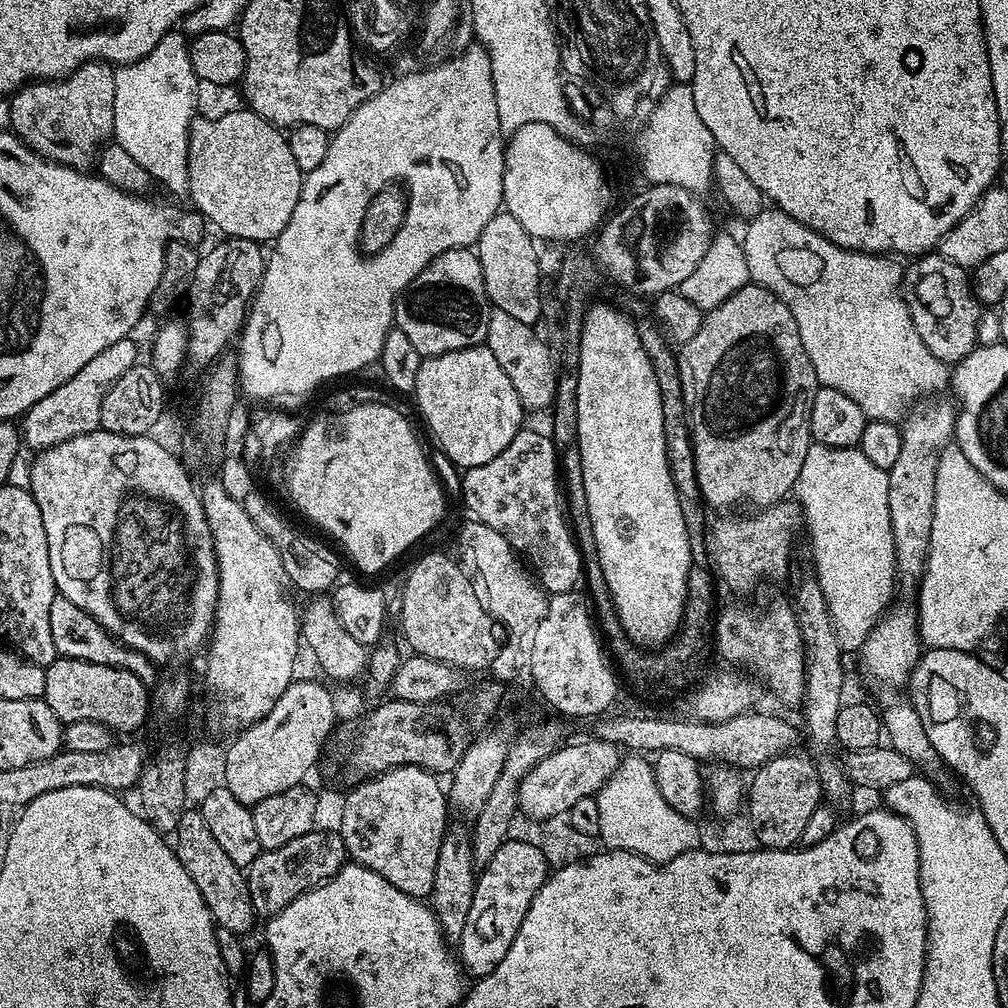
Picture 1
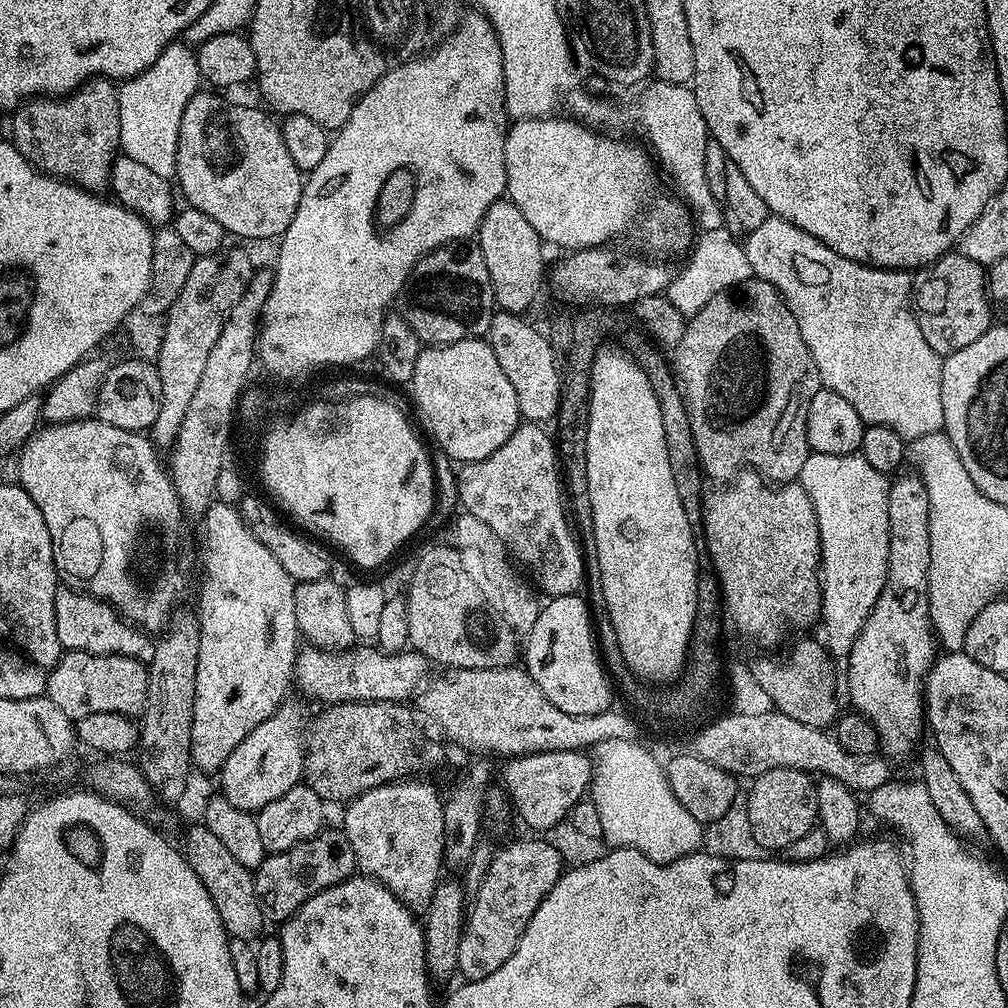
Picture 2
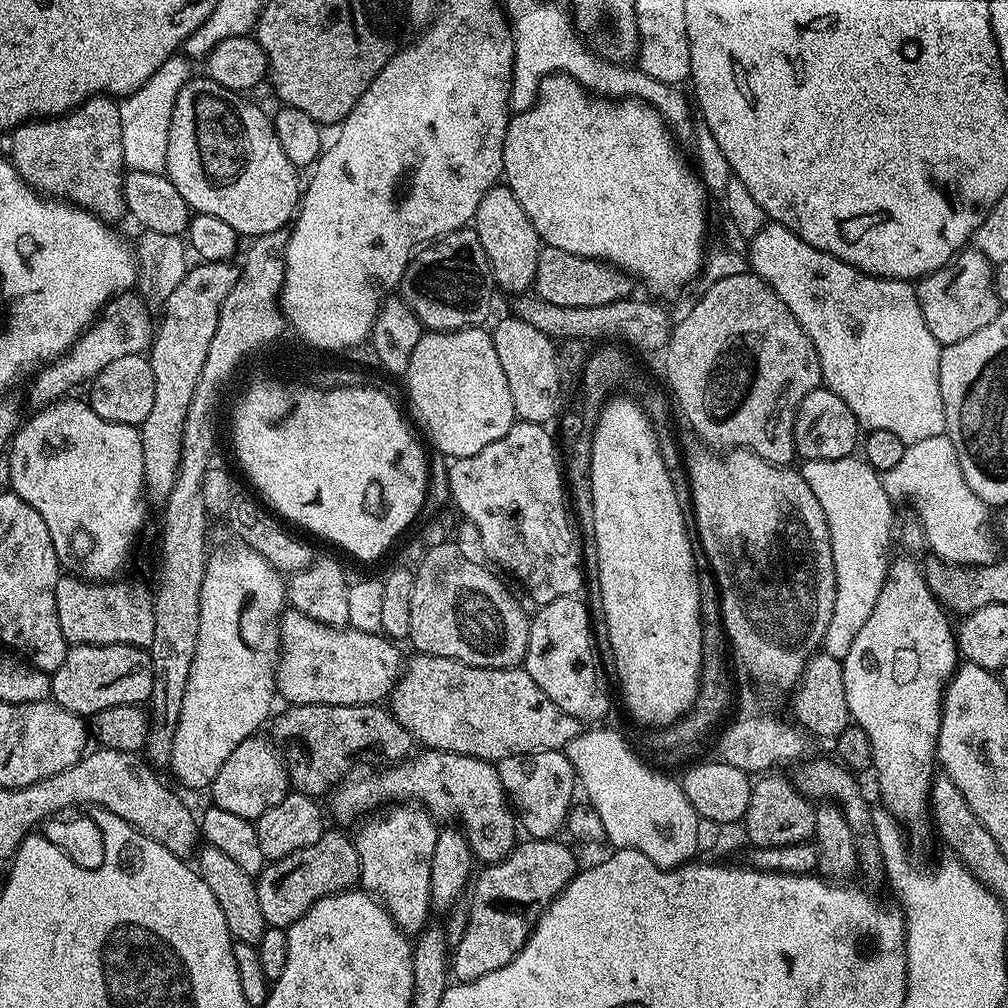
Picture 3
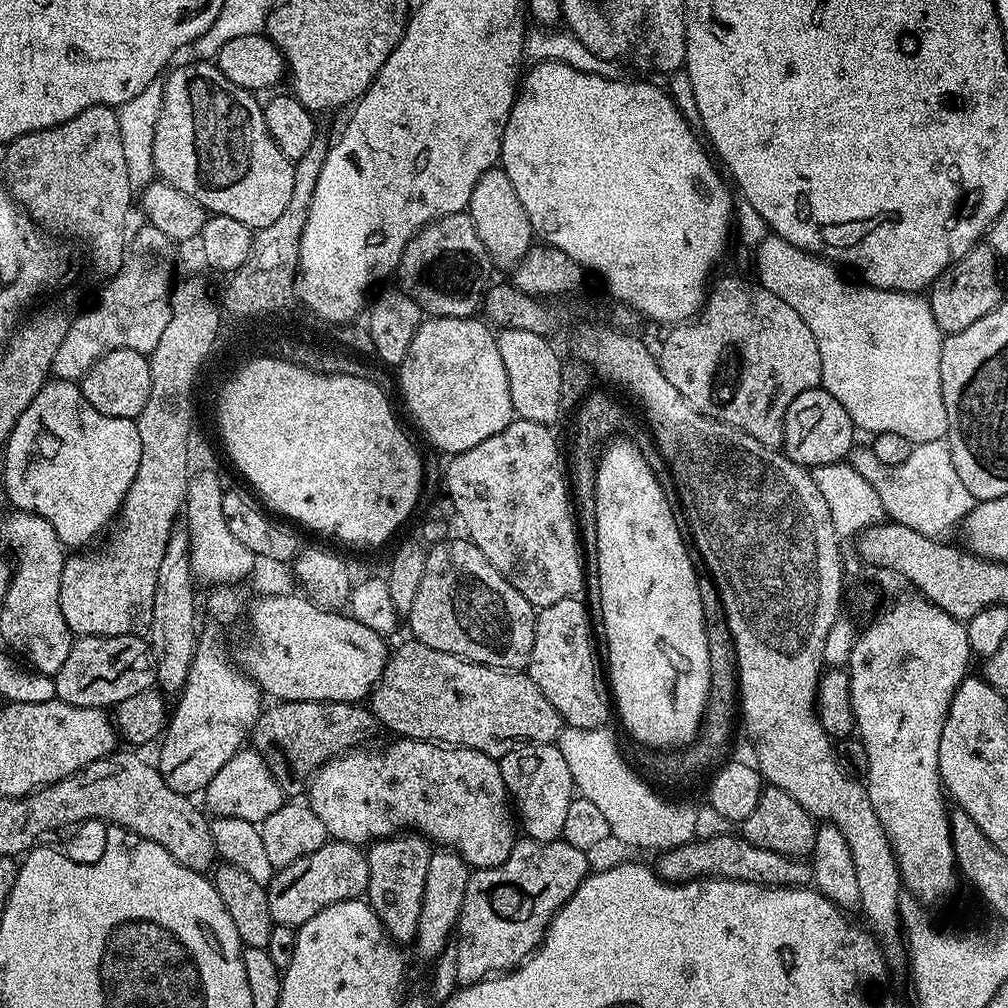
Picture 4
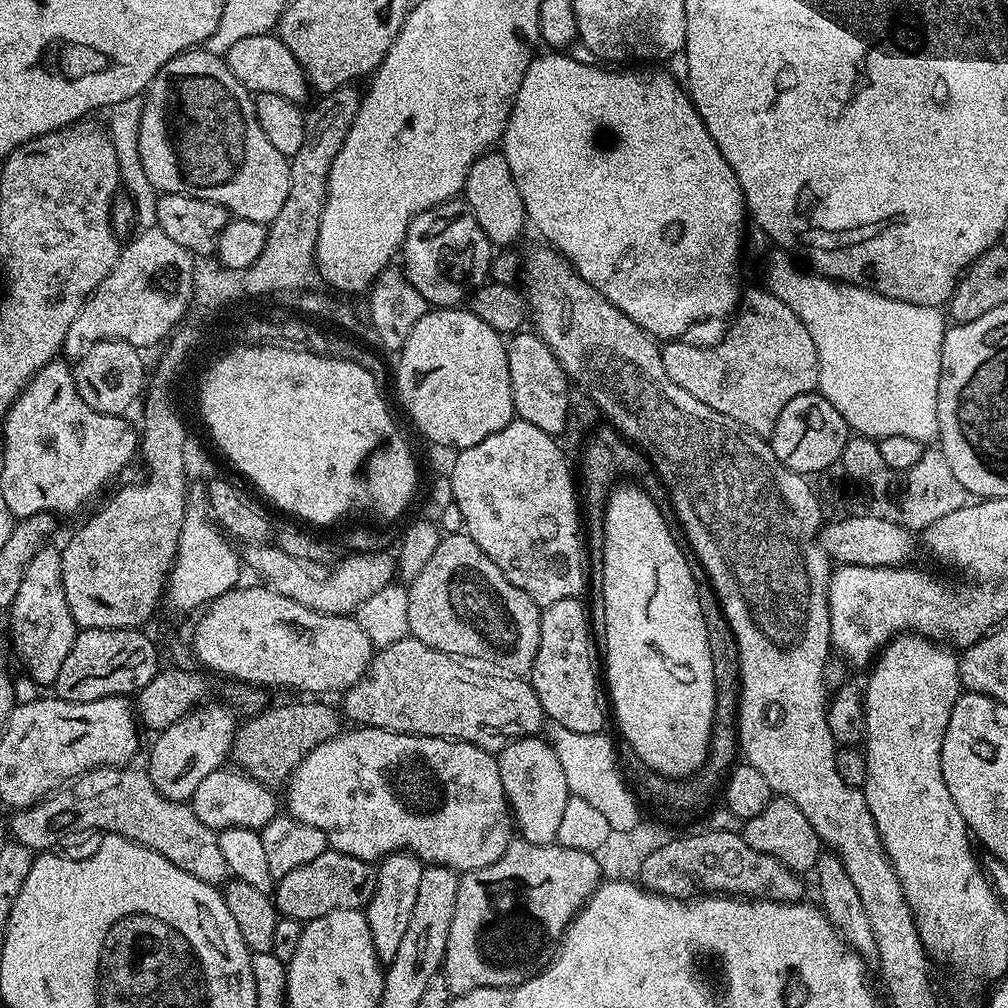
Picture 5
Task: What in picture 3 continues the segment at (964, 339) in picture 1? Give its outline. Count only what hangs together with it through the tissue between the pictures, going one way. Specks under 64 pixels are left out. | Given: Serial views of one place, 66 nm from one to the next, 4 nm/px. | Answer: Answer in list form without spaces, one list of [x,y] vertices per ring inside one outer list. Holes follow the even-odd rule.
[[[975,250],[957,252],[941,268],[928,276],[921,276],[915,289],[922,318],[926,318],[930,334],[934,334],[941,346],[962,342],[962,338],[970,338],[974,330],[982,330],[982,326],[994,322],[1002,307],[996,293],[994,265]]]

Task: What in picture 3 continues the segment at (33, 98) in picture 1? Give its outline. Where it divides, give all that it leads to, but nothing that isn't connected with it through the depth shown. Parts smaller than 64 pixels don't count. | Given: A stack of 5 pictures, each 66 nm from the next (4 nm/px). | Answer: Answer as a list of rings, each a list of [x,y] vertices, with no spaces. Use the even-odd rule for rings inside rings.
[[[107,94],[92,96],[62,116],[27,120],[17,128],[11,129],[10,136],[12,136],[12,153],[10,153],[12,165],[31,188],[45,197],[63,200],[76,205],[77,208],[93,212],[102,220],[117,222],[116,220],[125,219],[126,167],[122,154],[122,118],[119,103],[113,97]]]

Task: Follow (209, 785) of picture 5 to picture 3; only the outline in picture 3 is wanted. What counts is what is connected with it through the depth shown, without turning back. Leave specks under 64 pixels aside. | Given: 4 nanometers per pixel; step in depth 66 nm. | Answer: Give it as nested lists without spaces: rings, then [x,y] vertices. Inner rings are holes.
[[[257,734],[250,737],[230,758],[226,758],[222,770],[218,770],[218,778],[210,786],[211,803],[222,810],[230,810],[230,814],[238,814],[238,818],[246,818],[255,822],[270,806],[278,806],[282,798],[290,791],[288,769],[284,767],[281,753],[271,739]]]

